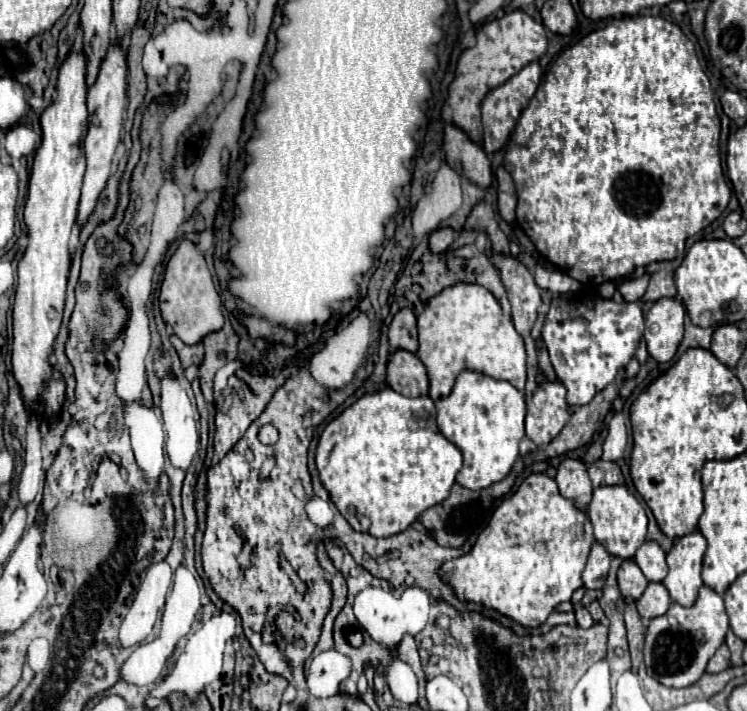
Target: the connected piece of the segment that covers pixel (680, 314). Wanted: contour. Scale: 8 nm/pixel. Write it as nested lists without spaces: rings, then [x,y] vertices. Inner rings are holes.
[[[659,299],[645,315],[645,341],[649,355],[659,361],[671,361],[683,339],[685,309],[677,299]]]

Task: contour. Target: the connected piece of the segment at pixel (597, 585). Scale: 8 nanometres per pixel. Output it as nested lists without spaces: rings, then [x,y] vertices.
[[[595,543],[587,559],[587,567],[583,571],[585,589],[603,589],[609,573],[609,561],[611,561],[611,555],[599,543]]]

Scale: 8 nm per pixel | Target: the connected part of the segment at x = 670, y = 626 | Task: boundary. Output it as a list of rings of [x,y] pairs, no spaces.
[[[703,585],[699,597],[691,607],[671,603],[669,611],[661,617],[655,617],[645,635],[645,665],[647,673],[663,683],[665,687],[689,687],[693,685],[707,667],[707,661],[723,645],[729,631],[729,619],[725,613],[723,597],[711,587]]]

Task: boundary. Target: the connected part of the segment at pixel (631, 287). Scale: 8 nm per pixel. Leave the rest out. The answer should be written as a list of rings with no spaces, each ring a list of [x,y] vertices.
[[[641,267],[641,269],[637,269],[635,273],[631,273],[625,281],[621,281],[619,285],[617,285],[617,289],[619,289],[619,293],[623,295],[623,299],[625,301],[639,301],[641,297],[643,297],[643,293],[647,291],[647,283],[649,283],[649,275],[645,273],[645,269]]]

